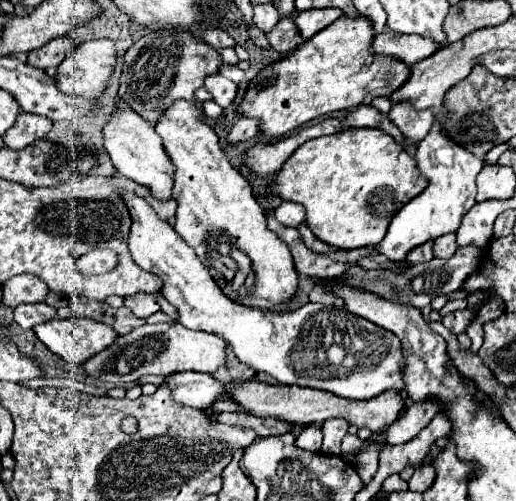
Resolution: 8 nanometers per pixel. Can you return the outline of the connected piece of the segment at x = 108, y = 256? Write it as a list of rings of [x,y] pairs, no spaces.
[[[99,249],[83,255],[83,257],[77,261],[79,271],[85,273],[85,275],[111,271],[115,265],[117,265],[117,255],[115,255],[113,251],[99,251]]]

